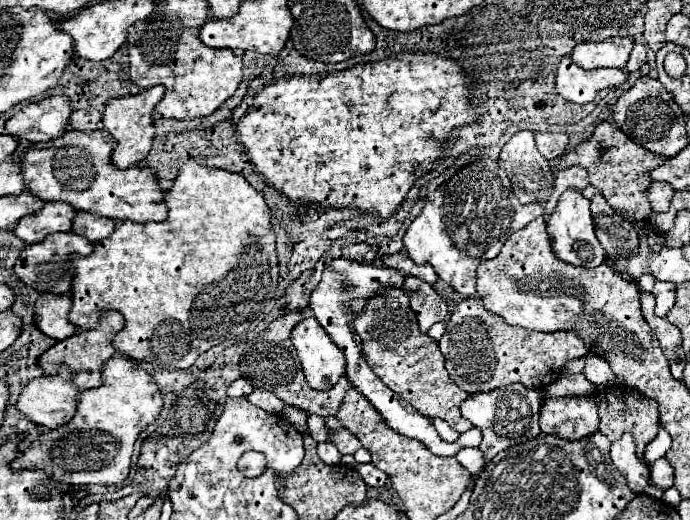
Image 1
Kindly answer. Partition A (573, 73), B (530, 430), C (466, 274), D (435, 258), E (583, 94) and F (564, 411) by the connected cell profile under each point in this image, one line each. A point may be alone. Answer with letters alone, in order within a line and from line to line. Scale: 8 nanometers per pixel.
A E
B
C D
F

